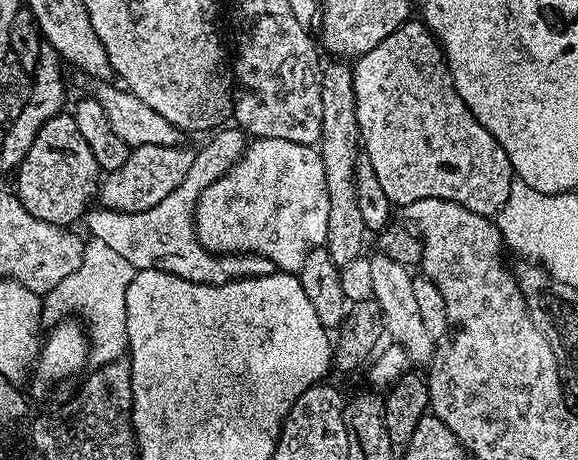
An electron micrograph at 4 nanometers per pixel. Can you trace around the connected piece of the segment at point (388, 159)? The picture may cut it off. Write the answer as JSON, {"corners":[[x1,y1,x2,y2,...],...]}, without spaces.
{"corners":[[408,19,393,35,381,39,373,51,354,58,351,74,361,149,392,206,402,207,421,199,440,197,443,201,465,202,467,208,482,217,494,218,498,214,505,199,509,199,513,180,511,164,501,143,477,123,461,95,457,95,443,47,422,20]]}

